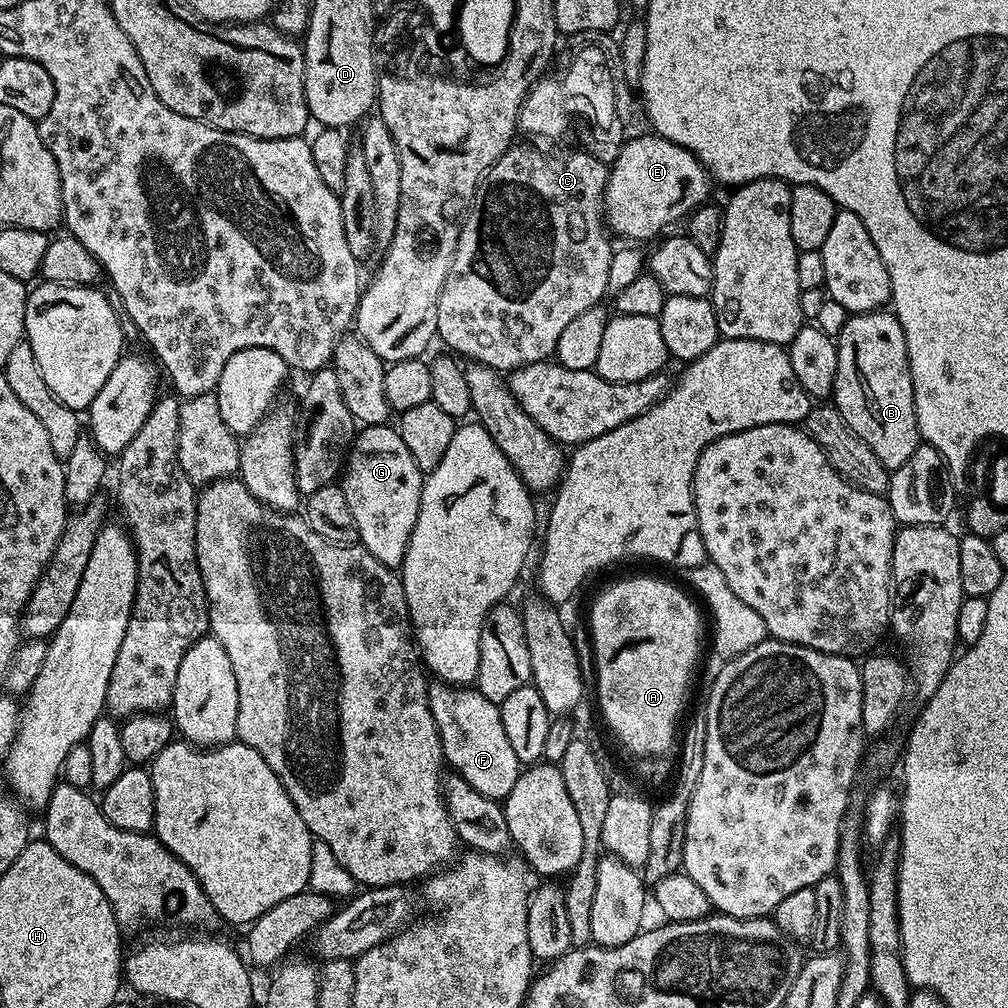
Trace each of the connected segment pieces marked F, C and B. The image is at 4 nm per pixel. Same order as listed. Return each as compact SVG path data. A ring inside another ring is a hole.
M443 682L429 683L428 701L444 747L444 759L456 767L453 768L455 775L470 782L478 794L497 802L503 801L510 790L514 790L514 782L518 782L522 765L518 754L514 754L510 746L510 738L506 738L497 701L486 699L475 687Z
M508 148L498 158L498 162L484 173L484 179L476 187L476 194L472 198L470 207L460 224L460 237L456 243L456 253L448 271L446 282L442 286L442 294L438 302L438 326L436 327L439 339L444 339L444 344L457 357L467 358L469 361L485 364L496 369L501 374L511 374L517 368L524 368L528 364L536 364L540 360L555 357L558 338L562 338L562 330L582 314L582 310L590 310L594 305L601 303L608 292L608 279L610 278L610 262L614 251L614 244L608 241L609 229L606 227L604 214L604 191L608 185L609 165L605 161L594 158L591 152L568 152L565 156L547 156L536 148ZM588 264L588 292L564 292L572 284L579 268Z
M888 310L849 315L836 340L836 353L835 408L842 414L846 426L878 454L882 466L889 470L902 466L922 441L916 421L906 334L898 318Z

